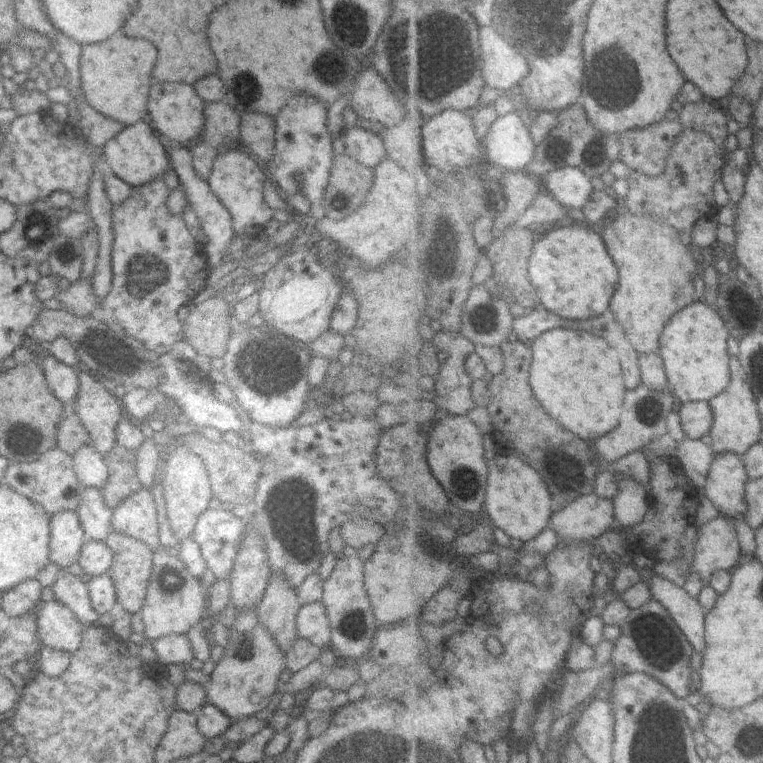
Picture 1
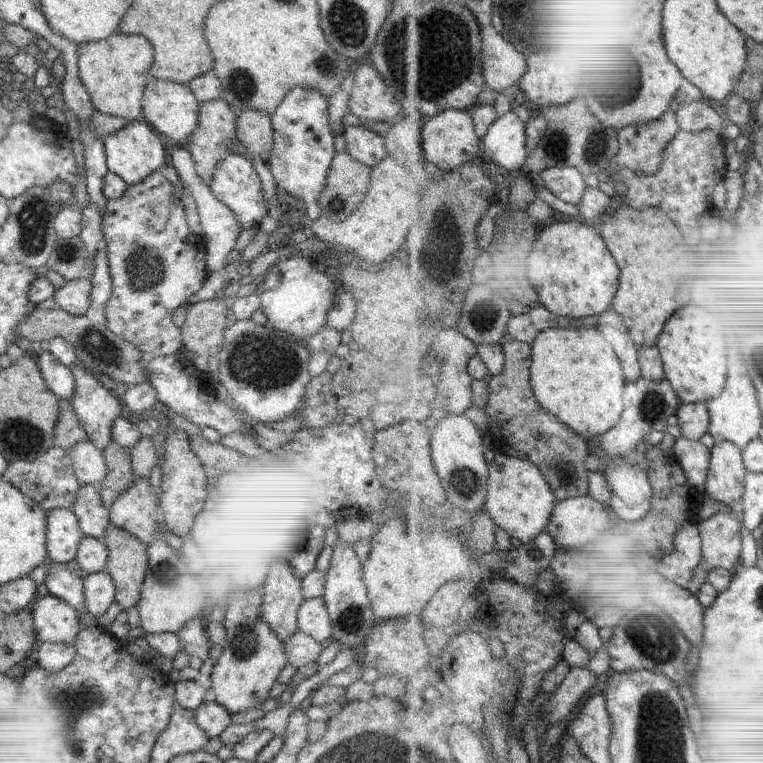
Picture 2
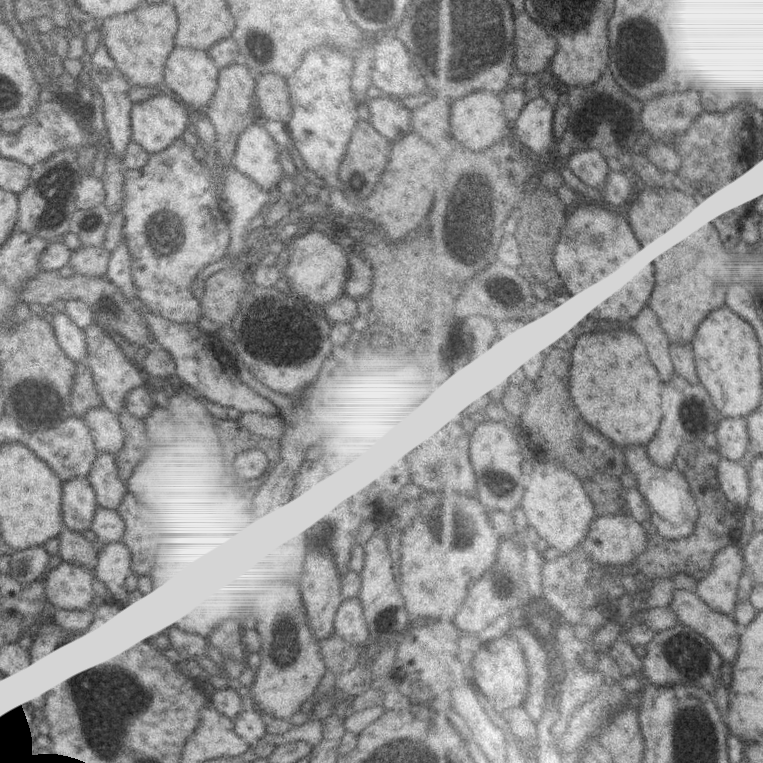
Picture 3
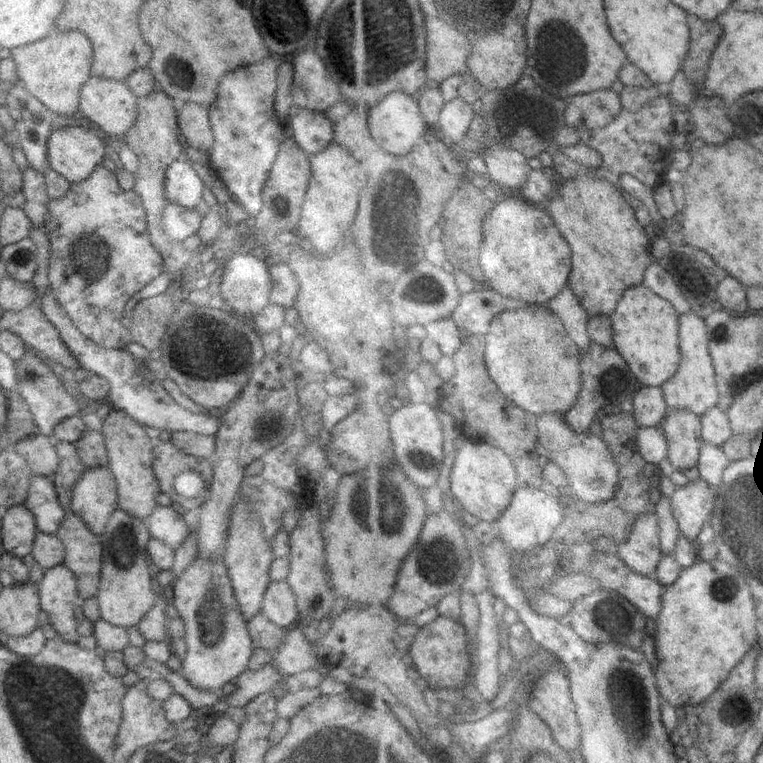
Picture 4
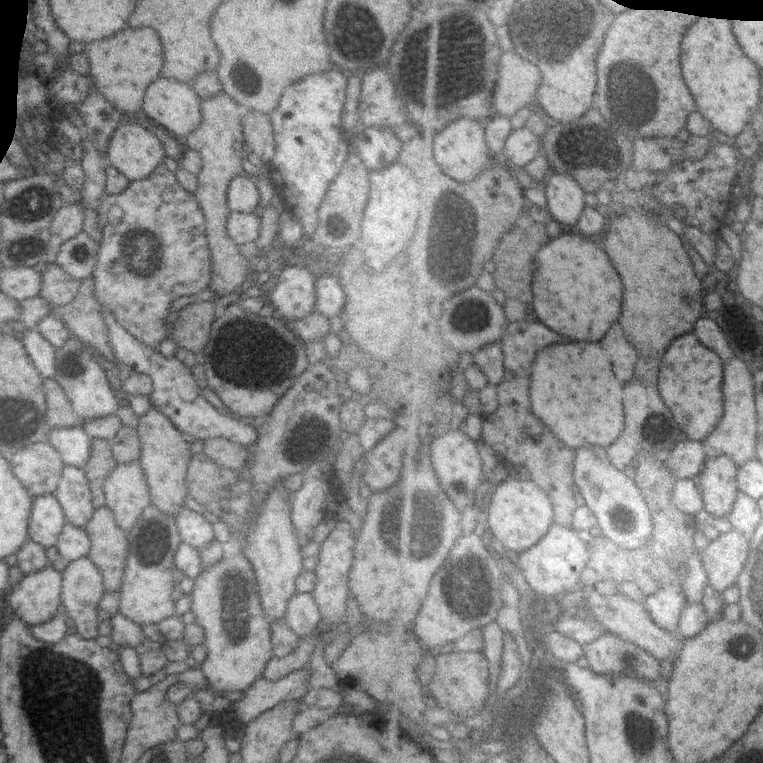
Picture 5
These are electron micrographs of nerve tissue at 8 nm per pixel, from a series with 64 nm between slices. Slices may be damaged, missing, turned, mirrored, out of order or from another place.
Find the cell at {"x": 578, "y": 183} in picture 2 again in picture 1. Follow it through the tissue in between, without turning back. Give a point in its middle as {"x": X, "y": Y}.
{"x": 574, "y": 188}

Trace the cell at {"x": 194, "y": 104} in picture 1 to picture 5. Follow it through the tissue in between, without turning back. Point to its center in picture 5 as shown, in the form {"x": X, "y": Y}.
{"x": 174, "y": 105}

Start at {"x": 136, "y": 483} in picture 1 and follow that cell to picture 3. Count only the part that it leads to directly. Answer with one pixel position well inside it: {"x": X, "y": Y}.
{"x": 137, "y": 443}

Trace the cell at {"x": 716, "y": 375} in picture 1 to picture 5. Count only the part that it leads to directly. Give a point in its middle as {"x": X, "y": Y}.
{"x": 693, "y": 379}

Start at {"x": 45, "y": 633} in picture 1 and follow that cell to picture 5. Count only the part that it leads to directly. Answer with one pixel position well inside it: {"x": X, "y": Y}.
{"x": 36, "y": 599}

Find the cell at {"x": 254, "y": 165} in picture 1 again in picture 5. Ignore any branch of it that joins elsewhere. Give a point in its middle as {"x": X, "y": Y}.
{"x": 243, "y": 194}

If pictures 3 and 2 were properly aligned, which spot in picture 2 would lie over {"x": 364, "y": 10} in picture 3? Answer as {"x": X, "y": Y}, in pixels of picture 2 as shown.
{"x": 337, "y": 38}

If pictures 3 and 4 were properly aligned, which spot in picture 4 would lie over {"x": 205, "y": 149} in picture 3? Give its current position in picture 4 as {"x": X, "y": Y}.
{"x": 132, "y": 180}

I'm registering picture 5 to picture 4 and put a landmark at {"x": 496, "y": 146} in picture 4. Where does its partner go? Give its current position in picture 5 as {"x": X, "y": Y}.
{"x": 560, "y": 184}

